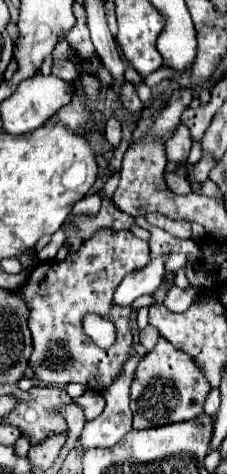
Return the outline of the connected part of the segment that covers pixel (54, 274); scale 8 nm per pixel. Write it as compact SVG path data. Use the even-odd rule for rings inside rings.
M98 229L90 239L84 239L78 251L68 253L62 261L40 263L28 277L28 281L16 291L30 309L28 329L32 333L34 351L30 355L30 369L38 381L46 385L80 383L88 391L104 393L110 383L122 373L132 347L130 315L132 305L114 305L112 295L120 281L136 269L142 269L150 259L150 247L146 241L134 237L130 231ZM86 313L98 313L108 321L114 321L118 337L110 349L98 349L90 337L82 331L82 317Z

